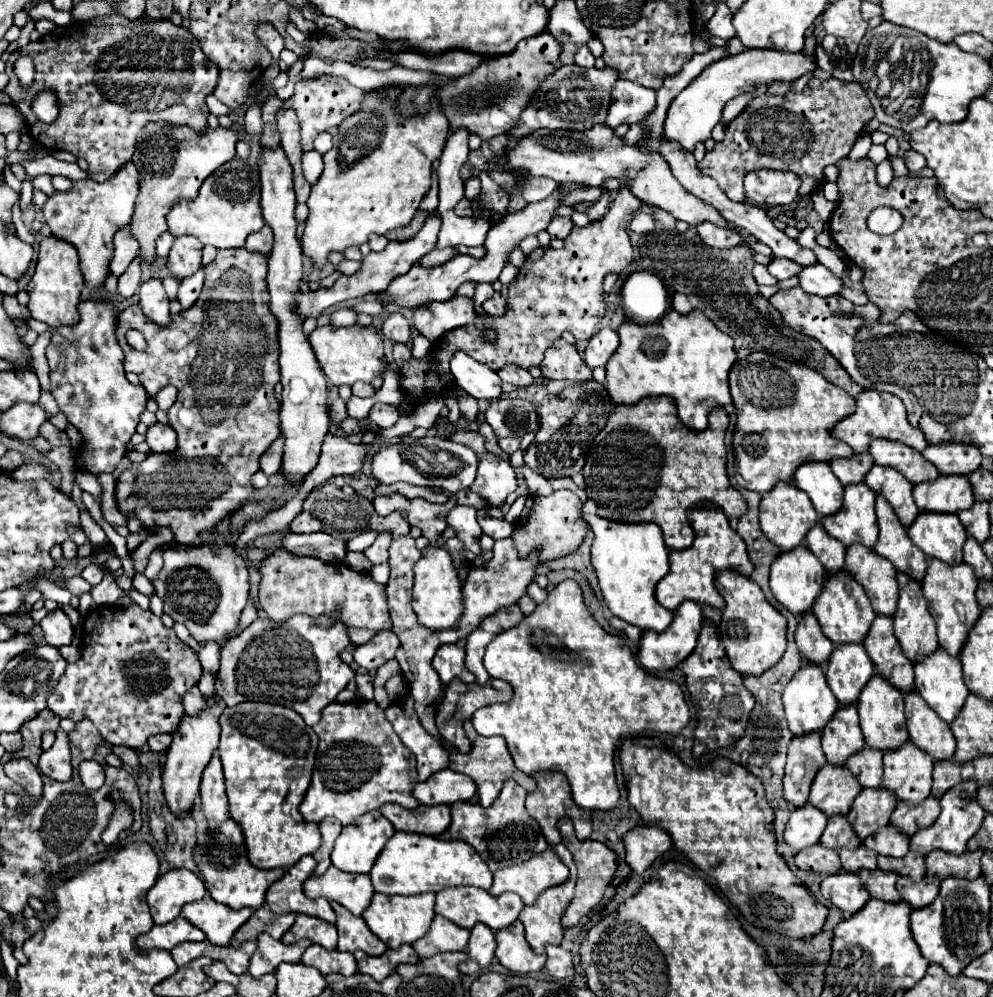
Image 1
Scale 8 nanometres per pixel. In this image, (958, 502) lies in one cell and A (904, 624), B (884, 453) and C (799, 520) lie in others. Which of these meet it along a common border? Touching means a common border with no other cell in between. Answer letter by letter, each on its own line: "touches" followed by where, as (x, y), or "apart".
A: apart
B: touches (927, 481)
C: apart

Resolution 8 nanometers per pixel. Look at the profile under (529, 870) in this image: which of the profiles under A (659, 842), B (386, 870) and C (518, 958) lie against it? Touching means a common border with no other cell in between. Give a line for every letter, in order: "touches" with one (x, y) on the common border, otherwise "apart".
A: apart
B: touches (492, 881)
C: apart

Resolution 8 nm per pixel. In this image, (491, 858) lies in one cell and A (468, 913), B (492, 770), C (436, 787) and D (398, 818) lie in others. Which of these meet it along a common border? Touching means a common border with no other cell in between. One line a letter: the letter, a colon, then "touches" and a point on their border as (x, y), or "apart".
A: apart
B: touches (500, 791)
C: touches (459, 801)
D: touches (449, 822)

